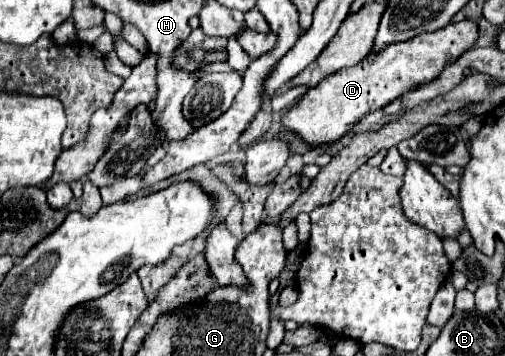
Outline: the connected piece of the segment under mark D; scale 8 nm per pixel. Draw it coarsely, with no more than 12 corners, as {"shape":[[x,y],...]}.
{"shape":[[474,21],[388,45],[324,77],[284,113],[332,143],[434,81],[478,37]]}

